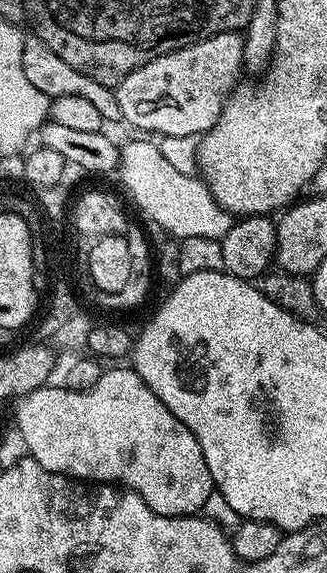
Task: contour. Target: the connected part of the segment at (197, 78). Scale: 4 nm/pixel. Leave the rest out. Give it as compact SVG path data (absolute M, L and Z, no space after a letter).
M221 32L207 40L197 40L195 44L184 46L175 52L164 54L128 74L118 83L116 89L122 120L130 123L134 128L143 128L143 133L159 132L162 136L194 136L201 137L220 118L227 98L234 91L243 75L242 36L236 32Z

